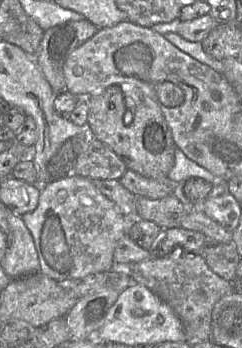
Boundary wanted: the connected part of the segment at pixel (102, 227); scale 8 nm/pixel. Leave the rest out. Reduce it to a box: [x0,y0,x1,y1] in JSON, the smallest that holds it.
[21,173,132,282]

